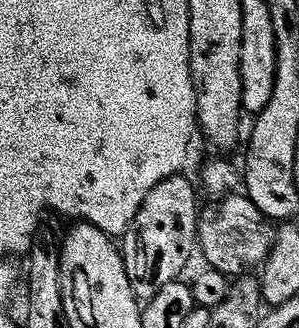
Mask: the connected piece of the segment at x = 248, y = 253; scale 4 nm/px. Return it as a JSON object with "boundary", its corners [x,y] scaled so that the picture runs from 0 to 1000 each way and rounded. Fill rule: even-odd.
{"boundary":[[[769,585],[742,598],[722,625],[726,640],[659,692],[656,756],[686,780],[682,805],[756,838],[829,835],[856,823],[900,777],[920,720],[916,689],[816,585]]]}

